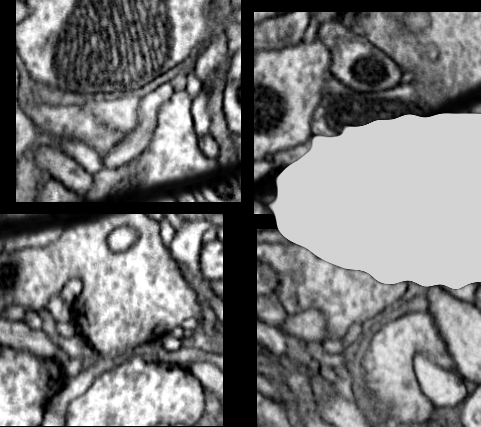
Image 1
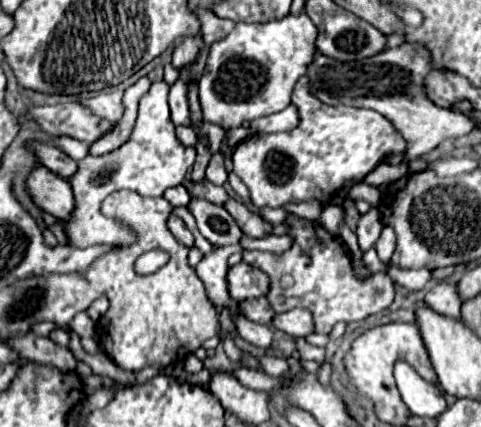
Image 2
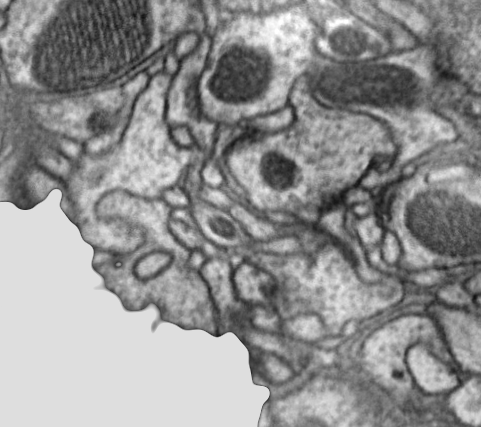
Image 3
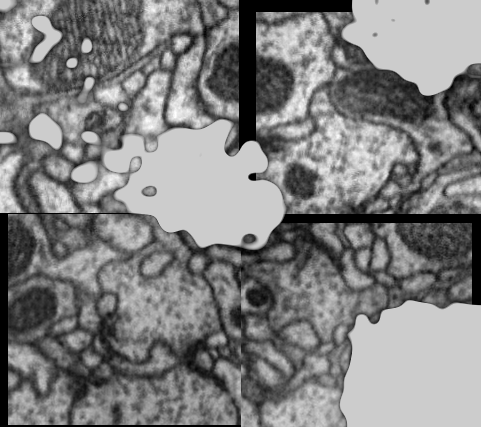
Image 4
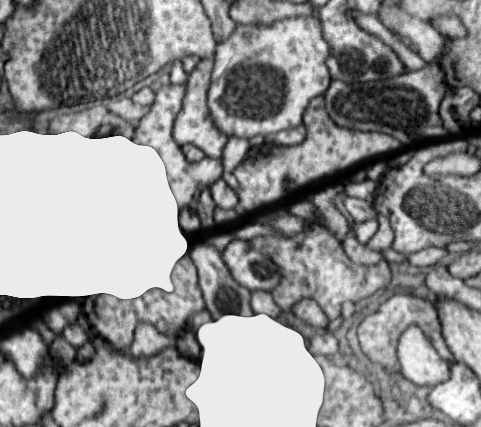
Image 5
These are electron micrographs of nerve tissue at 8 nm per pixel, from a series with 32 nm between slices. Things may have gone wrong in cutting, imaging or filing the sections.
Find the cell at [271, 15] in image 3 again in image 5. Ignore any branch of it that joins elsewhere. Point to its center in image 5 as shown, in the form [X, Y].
[292, 56]

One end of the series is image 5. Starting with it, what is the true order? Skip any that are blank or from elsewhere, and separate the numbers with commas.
5, 4, 3, 2, 1

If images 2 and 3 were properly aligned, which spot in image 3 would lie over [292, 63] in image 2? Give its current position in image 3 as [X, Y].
[289, 59]

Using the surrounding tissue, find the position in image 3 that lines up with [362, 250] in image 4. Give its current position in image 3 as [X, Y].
[373, 244]

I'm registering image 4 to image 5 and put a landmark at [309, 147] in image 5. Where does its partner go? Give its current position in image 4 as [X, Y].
[317, 138]

